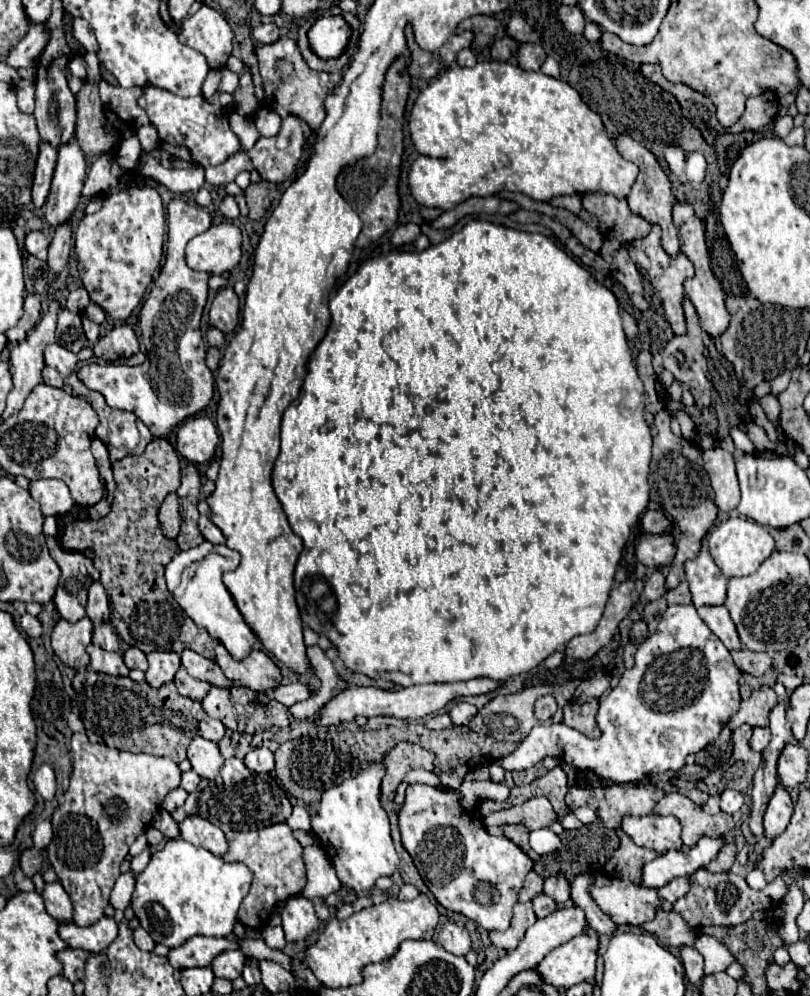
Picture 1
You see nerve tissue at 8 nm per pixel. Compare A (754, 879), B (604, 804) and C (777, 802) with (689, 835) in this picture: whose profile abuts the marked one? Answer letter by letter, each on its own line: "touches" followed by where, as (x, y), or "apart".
A: apart
B: touches (656, 803)
C: apart

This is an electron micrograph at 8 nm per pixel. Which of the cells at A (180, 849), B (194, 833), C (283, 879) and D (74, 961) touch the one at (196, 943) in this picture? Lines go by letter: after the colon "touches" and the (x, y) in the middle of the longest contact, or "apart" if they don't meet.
A: touches (198, 935)
B: apart
C: apart
D: apart

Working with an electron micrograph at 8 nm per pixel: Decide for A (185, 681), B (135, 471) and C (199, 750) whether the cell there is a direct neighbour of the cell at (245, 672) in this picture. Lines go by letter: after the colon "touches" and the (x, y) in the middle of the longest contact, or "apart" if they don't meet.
A: apart
B: touches (214, 650)
C: apart

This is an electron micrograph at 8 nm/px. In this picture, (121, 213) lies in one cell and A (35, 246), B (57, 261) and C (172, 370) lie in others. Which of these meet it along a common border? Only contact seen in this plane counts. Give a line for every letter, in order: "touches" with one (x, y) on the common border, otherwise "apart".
A: apart
B: touches (72, 237)
C: touches (151, 283)

